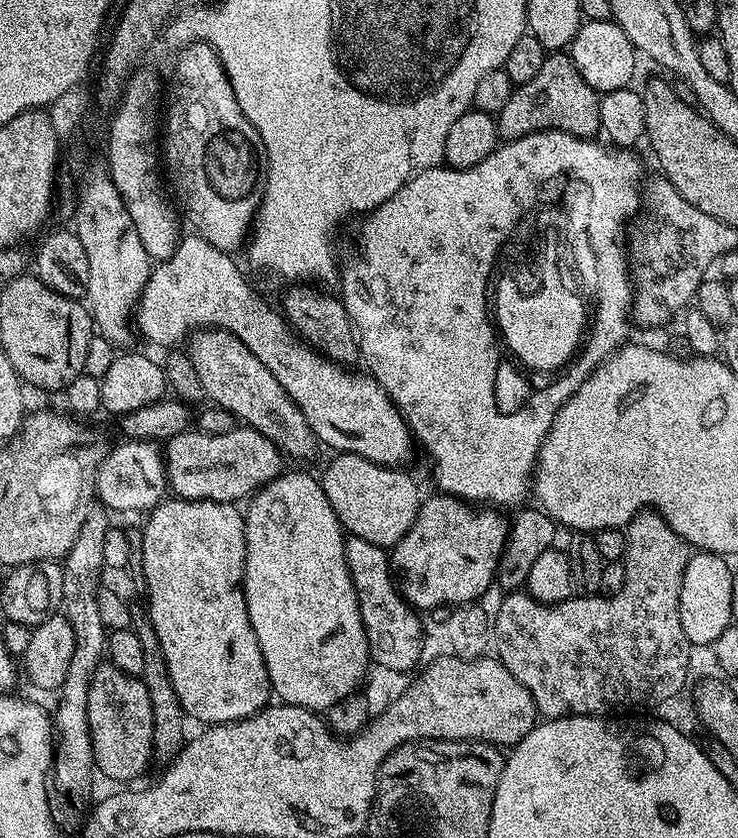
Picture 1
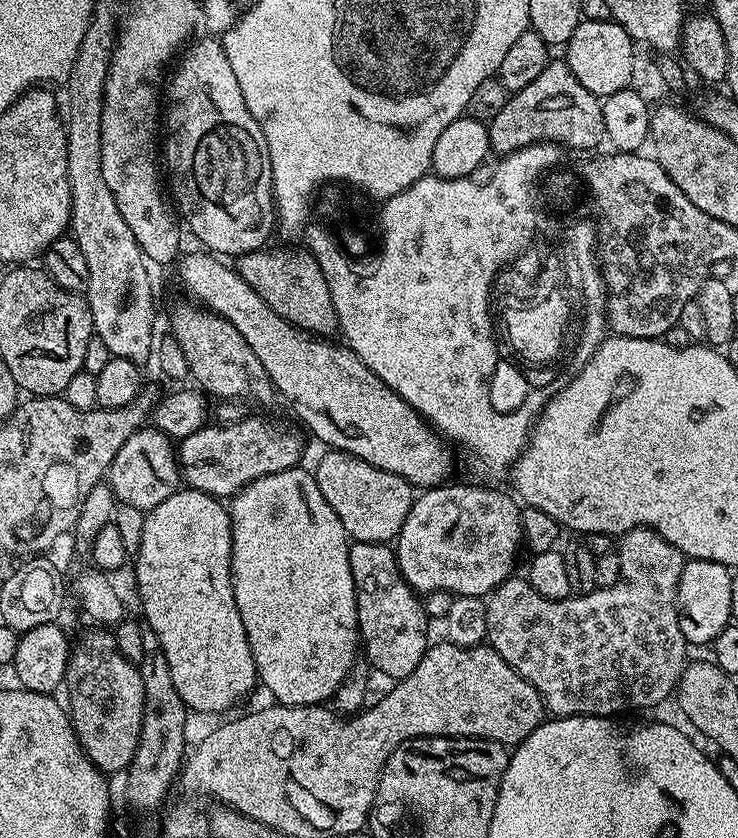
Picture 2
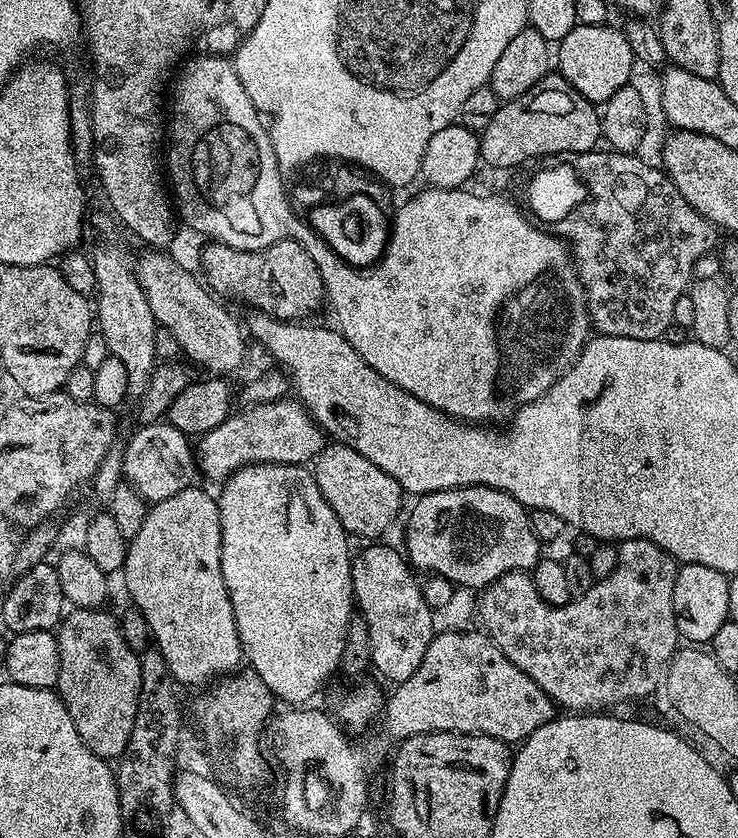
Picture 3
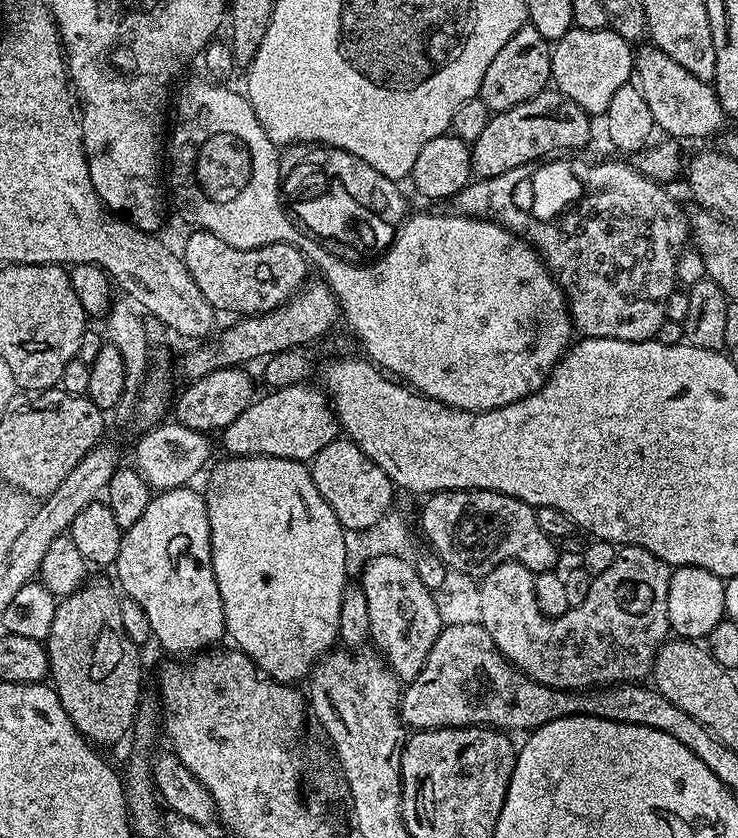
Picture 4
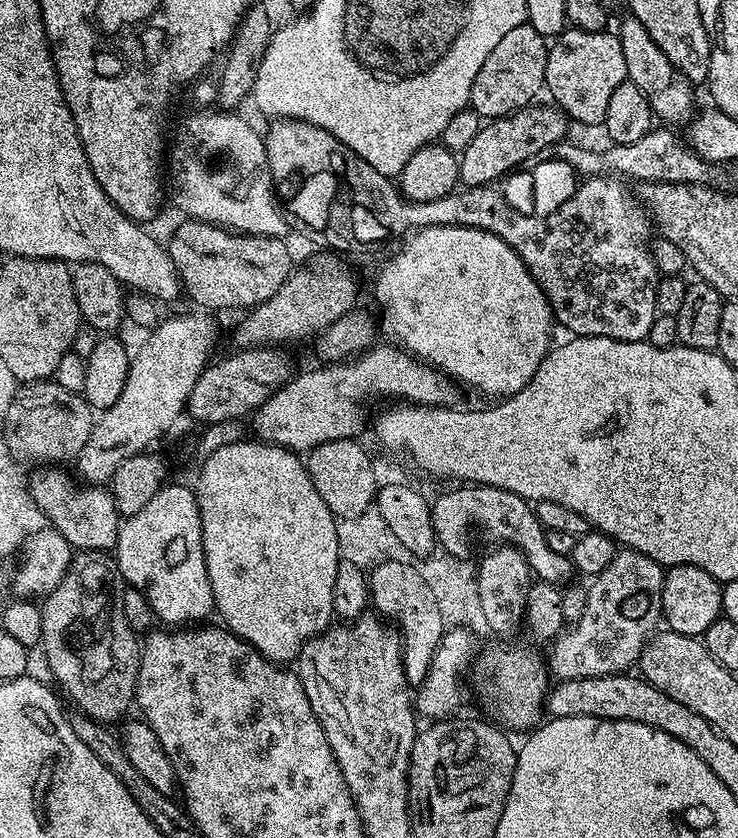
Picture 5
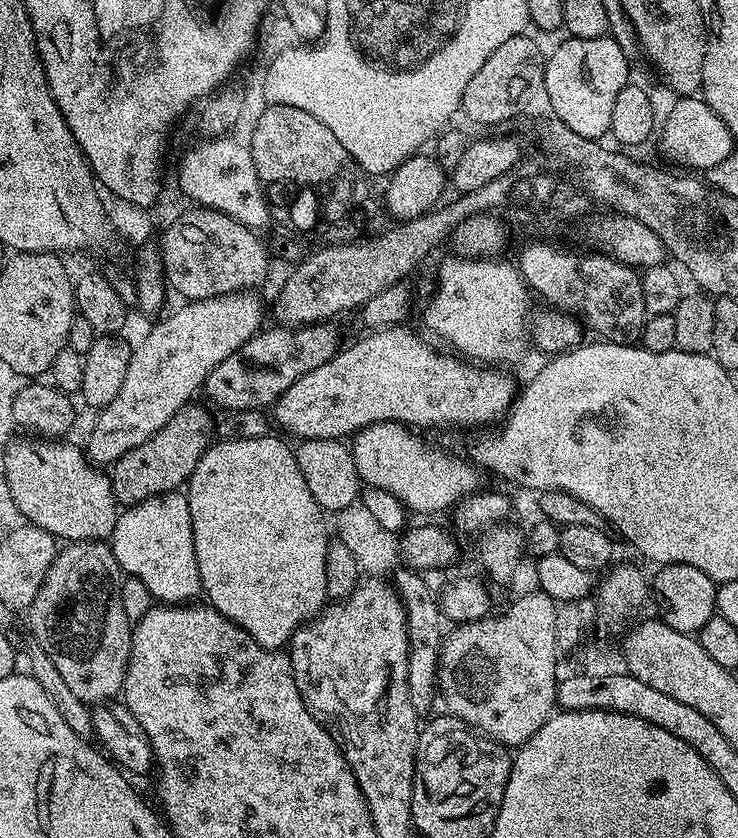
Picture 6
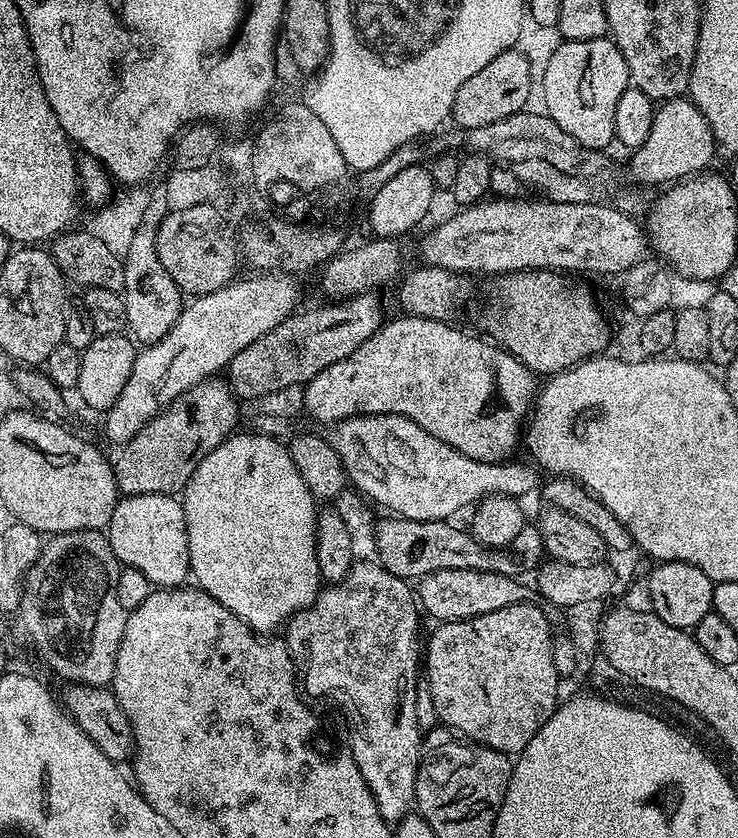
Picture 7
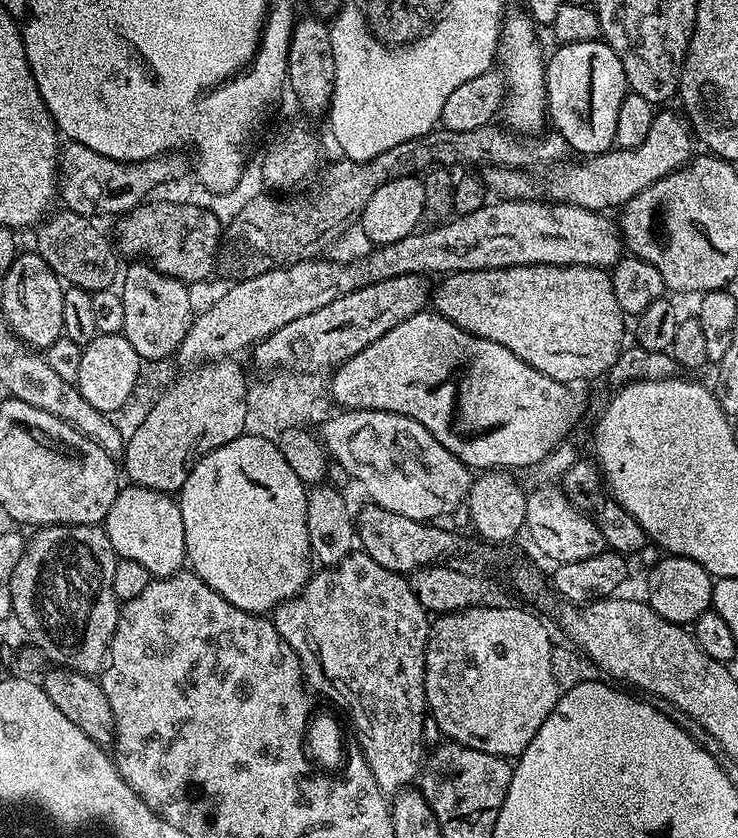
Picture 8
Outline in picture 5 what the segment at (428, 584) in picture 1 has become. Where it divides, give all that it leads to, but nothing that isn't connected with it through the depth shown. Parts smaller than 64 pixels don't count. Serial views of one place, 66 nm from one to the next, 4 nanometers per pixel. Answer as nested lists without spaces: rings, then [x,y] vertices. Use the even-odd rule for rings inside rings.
[[[489,484],[456,486],[453,492],[444,492],[437,500],[431,501],[431,512],[437,545],[445,553],[466,559],[475,557],[479,548],[488,550],[493,546],[511,546],[528,561],[531,575],[537,581],[564,586],[573,579],[571,559],[550,550],[544,540],[546,530],[538,522],[533,505],[510,490]]]

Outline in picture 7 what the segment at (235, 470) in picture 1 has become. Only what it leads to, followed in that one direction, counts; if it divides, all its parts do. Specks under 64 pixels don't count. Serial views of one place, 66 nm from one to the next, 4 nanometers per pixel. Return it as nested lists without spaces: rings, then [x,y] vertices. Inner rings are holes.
[[[397,315],[397,320],[389,319],[377,332],[366,342],[362,342],[358,346],[358,350],[354,350],[354,354],[350,354],[346,358],[342,358],[342,362],[334,362],[326,370],[322,370],[312,380],[309,380],[304,392],[304,408],[316,420],[321,420],[324,426],[331,426],[339,423],[340,420],[349,419],[352,416],[359,415],[402,415],[408,419],[412,419],[434,435],[440,438],[442,442],[448,443],[456,448],[462,455],[468,455],[472,459],[481,460],[482,462],[498,463],[507,461],[515,450],[516,444],[521,443],[522,429],[526,424],[526,417],[529,415],[530,409],[534,403],[534,397],[538,391],[538,384],[535,384],[534,373],[532,369],[526,367],[519,358],[512,355],[511,352],[505,352],[503,348],[495,343],[489,342],[487,339],[479,340],[476,336],[467,336],[464,332],[459,332],[456,328],[451,328],[451,323],[443,320],[431,320],[425,316],[405,316]]]

